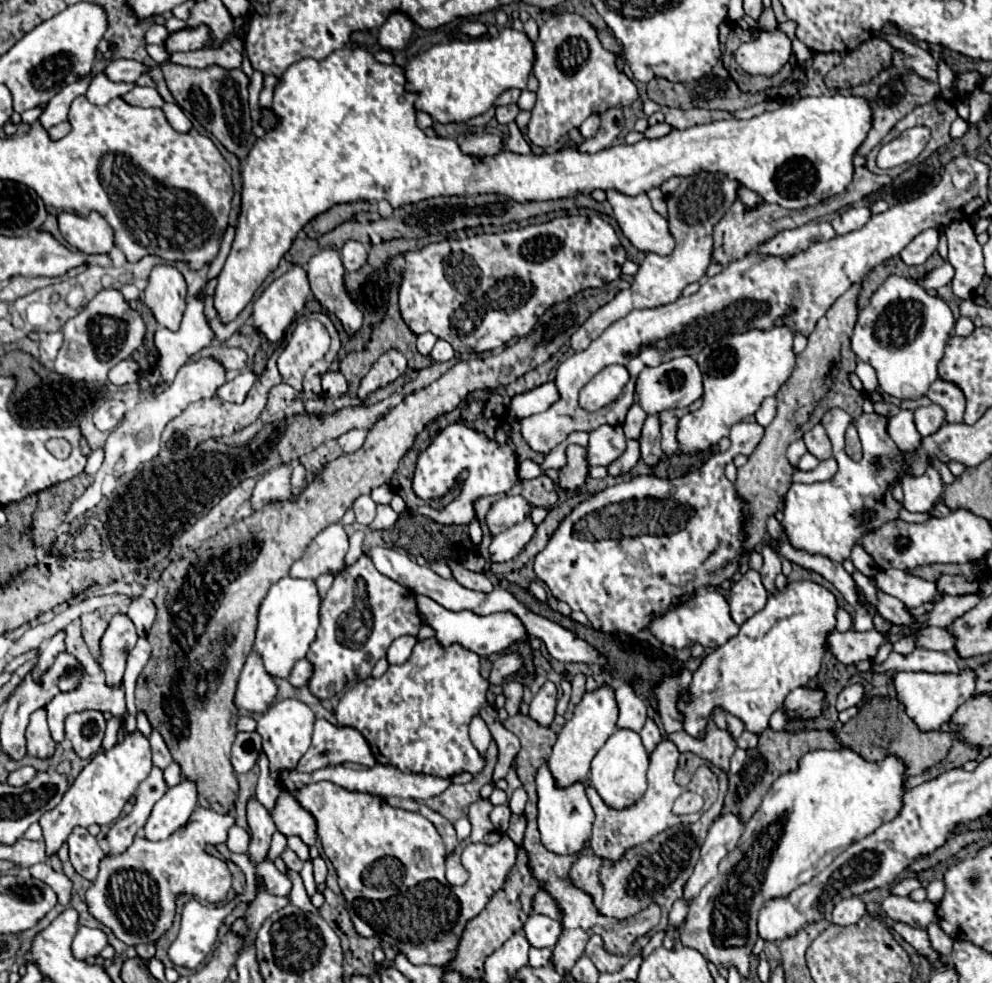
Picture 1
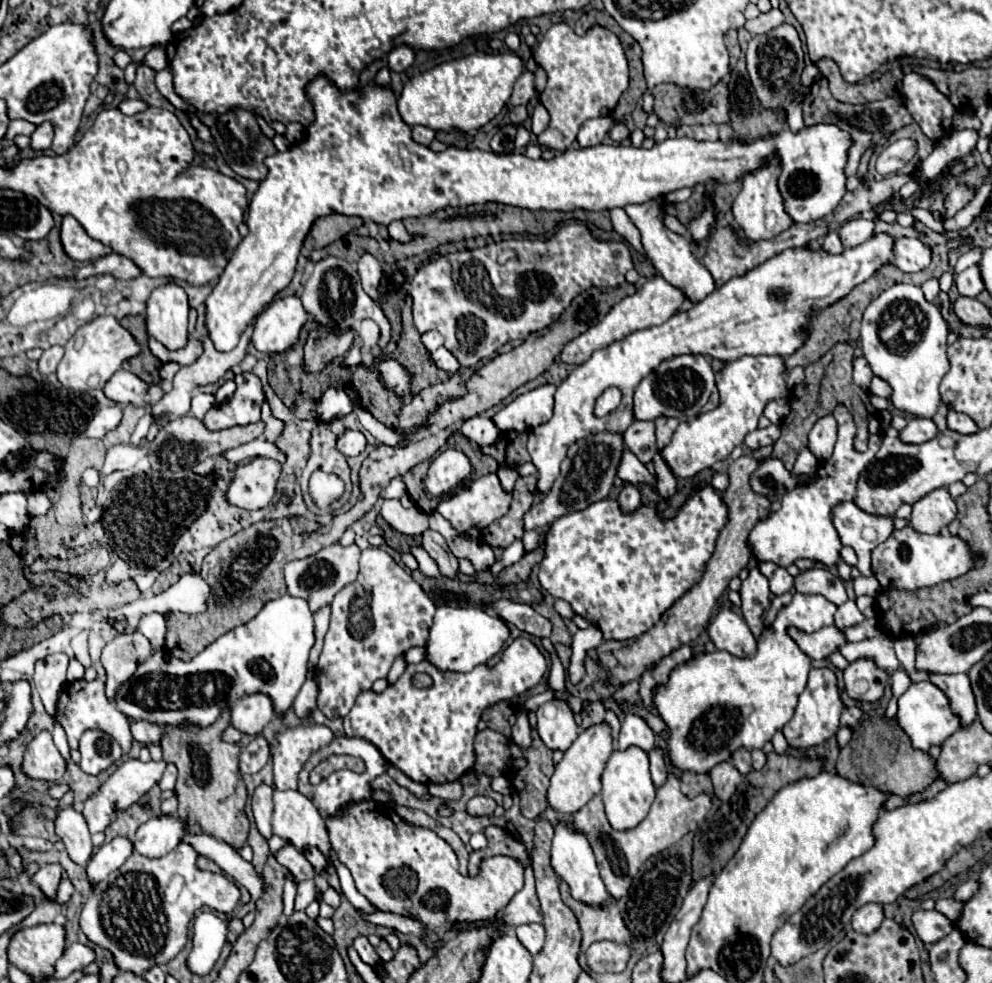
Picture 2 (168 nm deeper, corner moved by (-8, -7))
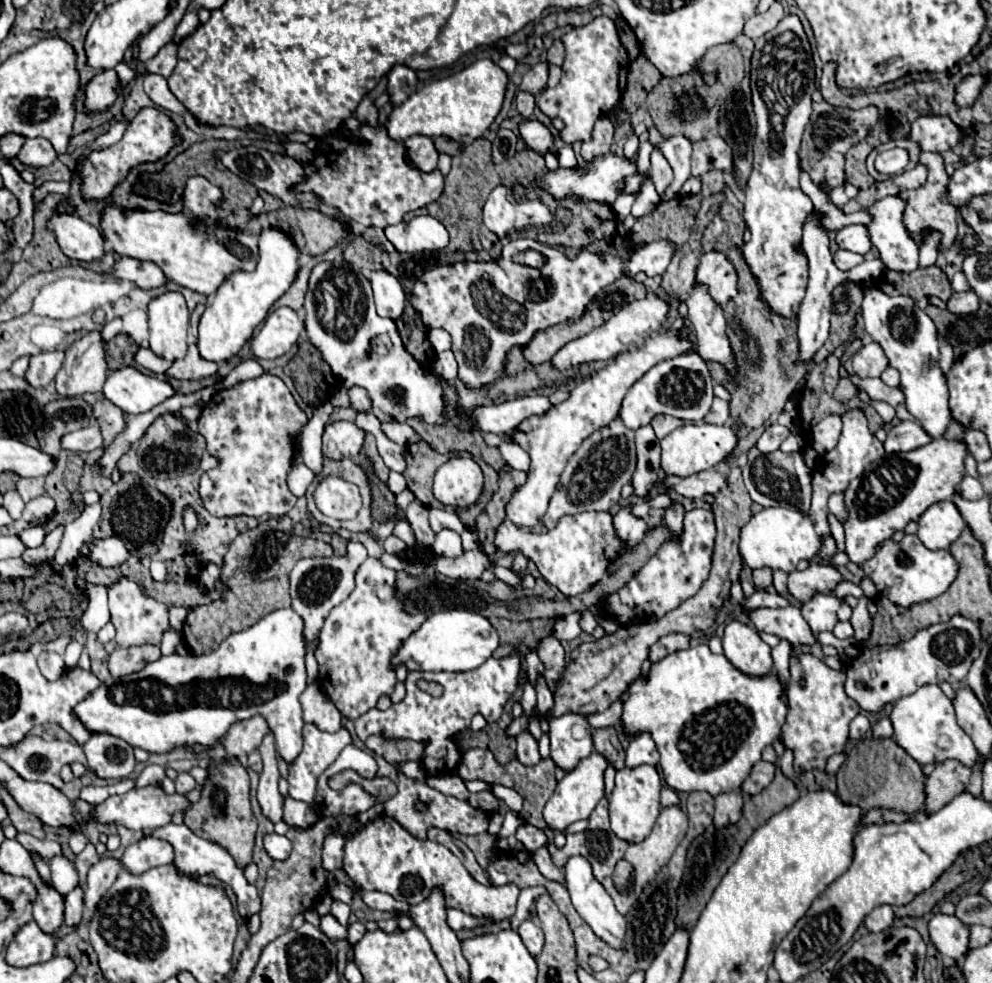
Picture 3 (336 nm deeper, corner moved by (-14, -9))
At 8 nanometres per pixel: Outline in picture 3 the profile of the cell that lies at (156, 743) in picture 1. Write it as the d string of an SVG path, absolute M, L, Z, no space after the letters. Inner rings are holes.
M183 772L183 774L179 774L179 776L177 776L175 786L177 786L177 794L187 794L187 792L191 792L191 790L197 786L197 782L193 780L193 776L191 776L191 774Z

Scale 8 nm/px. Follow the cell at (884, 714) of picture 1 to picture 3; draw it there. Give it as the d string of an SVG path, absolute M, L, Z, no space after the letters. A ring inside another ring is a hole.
M871 736L847 748L847 762L837 772L837 796L841 802L855 804L863 812L871 808L889 808L915 814L925 806L925 774L921 766L893 738L875 740Z

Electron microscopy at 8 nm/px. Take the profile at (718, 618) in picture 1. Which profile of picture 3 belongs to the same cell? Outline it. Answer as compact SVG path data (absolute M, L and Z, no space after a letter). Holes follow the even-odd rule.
M737 620L729 622L723 636L729 662L747 676L767 676L773 672L771 648L759 638L757 630Z

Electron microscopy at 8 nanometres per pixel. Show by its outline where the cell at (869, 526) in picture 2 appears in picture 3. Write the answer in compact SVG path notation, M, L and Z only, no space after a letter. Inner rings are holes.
M831 494L831 498L829 498L829 512L833 512L841 522L845 522L847 510L845 510L843 496L841 494Z

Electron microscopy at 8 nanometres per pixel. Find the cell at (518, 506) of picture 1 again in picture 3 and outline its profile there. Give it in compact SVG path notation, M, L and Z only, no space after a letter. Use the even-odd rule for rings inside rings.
M615 418L607 426L593 432L579 450L569 458L557 492L549 502L549 510L543 516L545 528L555 528L559 518L565 514L579 514L585 510L615 510L621 502L621 488L631 480L635 472L635 432L625 428L625 424Z

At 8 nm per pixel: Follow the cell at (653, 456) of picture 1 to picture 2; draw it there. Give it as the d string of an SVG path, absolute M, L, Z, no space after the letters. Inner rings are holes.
M657 452L653 456L653 468L655 468L655 488L663 498L669 498L675 494L675 476L671 468L665 464L661 454Z

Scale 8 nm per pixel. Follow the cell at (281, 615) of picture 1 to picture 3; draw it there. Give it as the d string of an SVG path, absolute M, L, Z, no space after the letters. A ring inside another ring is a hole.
M283 608L267 614L255 626L231 634L221 642L217 650L201 656L161 656L157 662L147 664L143 670L117 678L111 686L101 684L99 690L87 694L79 706L75 706L75 718L91 734L111 734L125 740L131 746L137 746L145 752L167 754L183 746L213 746L221 740L231 724L247 720L255 714L261 714L277 740L279 756L291 764L303 750L303 710L299 696L307 686L305 676L305 638L303 638L303 620L293 608Z

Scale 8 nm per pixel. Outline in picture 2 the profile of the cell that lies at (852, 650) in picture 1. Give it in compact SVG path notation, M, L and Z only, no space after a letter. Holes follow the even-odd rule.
M837 626L821 628L813 634L803 634L795 628L789 628L789 634L799 644L799 648L813 660L825 660L831 654L835 654L837 648L841 648L841 644L847 644L845 634Z

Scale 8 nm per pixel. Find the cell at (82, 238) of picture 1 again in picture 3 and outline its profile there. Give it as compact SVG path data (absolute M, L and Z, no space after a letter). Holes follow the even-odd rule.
M55 214L47 222L47 228L55 232L61 250L79 262L91 262L105 254L101 232L79 216Z

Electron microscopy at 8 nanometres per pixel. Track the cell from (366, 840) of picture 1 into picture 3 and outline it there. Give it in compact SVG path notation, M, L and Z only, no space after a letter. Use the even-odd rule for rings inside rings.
M379 816L373 822L369 822L365 828L361 828L357 834L349 836L345 840L345 860L343 860L343 870L351 880L355 880L361 888L365 890L377 890L377 892L387 892L397 900L405 900L411 906L423 902L435 886L441 886L445 892L445 904L447 908L457 908L463 910L469 916L477 918L493 918L493 920L505 920L515 914L515 904L519 896L519 888L515 884L505 884L505 886L483 886L471 878L471 874L465 870L461 860L443 844L431 842L431 840L419 840L411 836L399 822L395 822L389 816Z

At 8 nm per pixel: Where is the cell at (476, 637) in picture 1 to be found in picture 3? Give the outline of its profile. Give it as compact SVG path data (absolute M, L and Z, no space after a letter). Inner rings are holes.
M455 608L431 614L403 646L399 646L399 654L391 658L391 666L399 668L401 664L413 670L427 670L427 672L465 672L479 668L487 658L491 658L493 650L499 646L499 636L495 628L489 624L487 618L475 614L470 610Z

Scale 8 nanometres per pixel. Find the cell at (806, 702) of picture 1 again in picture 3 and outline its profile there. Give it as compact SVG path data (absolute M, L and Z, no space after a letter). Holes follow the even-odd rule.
M791 650L789 658L789 672L791 684L787 690L789 696L789 714L783 724L781 742L789 748L795 756L793 766L795 770L823 770L829 756L841 754L845 750L849 738L849 722L861 712L857 702L851 700L845 690L845 672L837 672L827 668L819 658L811 654L795 656ZM795 682L805 682L805 686L795 688Z

